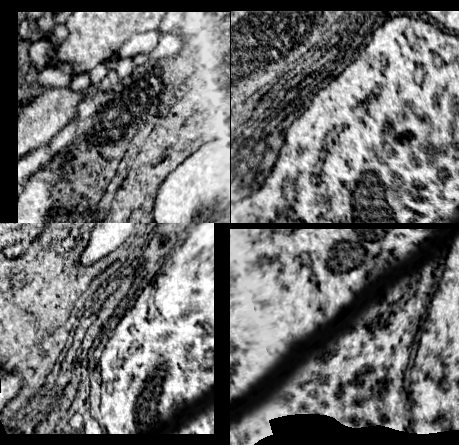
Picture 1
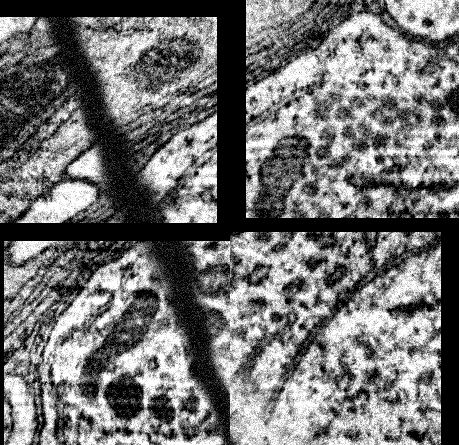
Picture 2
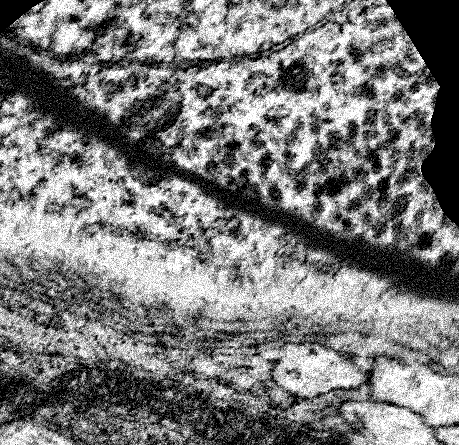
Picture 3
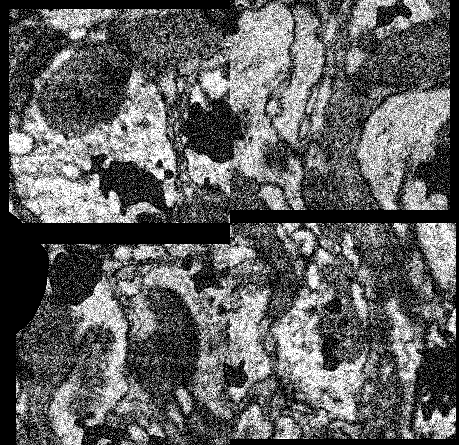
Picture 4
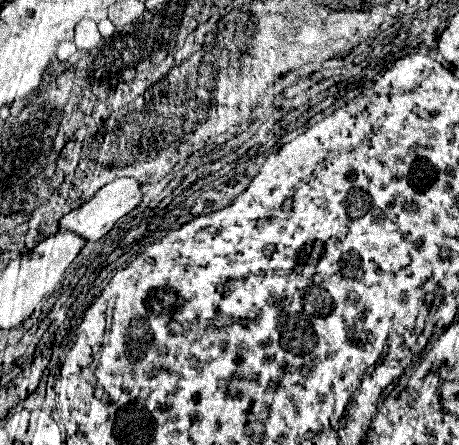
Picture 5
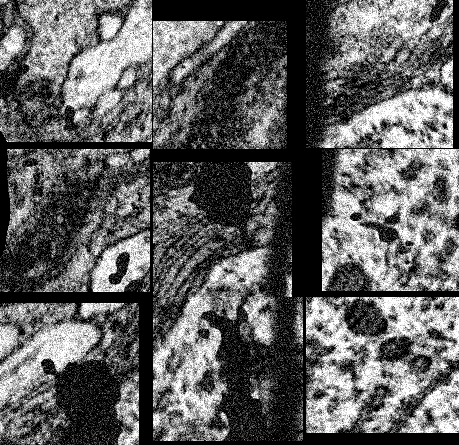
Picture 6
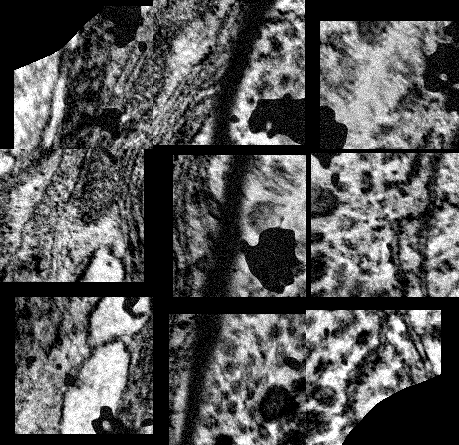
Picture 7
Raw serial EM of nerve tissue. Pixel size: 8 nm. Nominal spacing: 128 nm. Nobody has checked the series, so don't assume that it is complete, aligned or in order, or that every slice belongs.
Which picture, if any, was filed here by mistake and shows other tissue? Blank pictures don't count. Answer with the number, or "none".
4

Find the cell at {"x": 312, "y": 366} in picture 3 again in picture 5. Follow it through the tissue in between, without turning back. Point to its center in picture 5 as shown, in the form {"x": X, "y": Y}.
{"x": 93, "y": 220}

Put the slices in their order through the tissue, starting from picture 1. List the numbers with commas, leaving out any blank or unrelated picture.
1, 2, 5, 7, 6, 3

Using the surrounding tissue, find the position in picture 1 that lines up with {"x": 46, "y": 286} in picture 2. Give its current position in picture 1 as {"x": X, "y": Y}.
{"x": 78, "y": 329}

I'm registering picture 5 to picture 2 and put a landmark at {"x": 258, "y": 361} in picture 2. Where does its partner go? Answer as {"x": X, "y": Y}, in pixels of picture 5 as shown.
{"x": 353, "y": 401}

